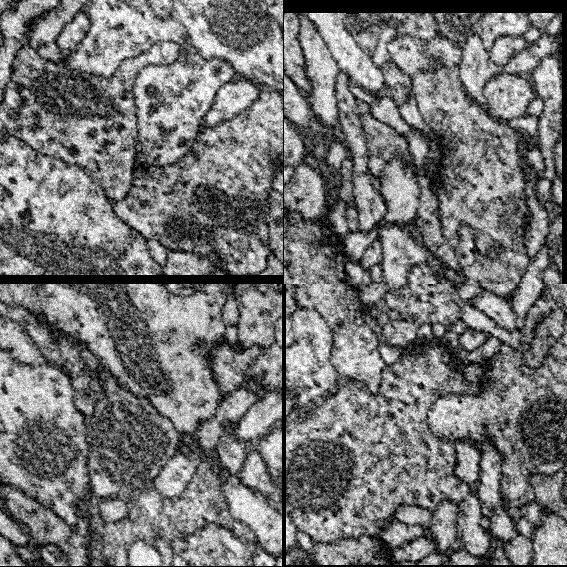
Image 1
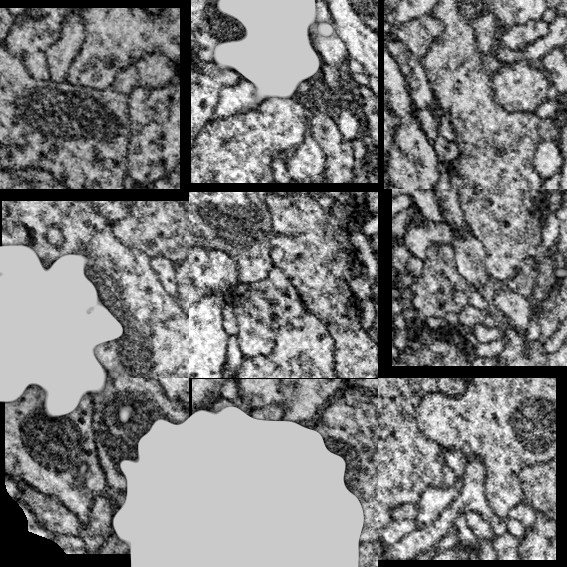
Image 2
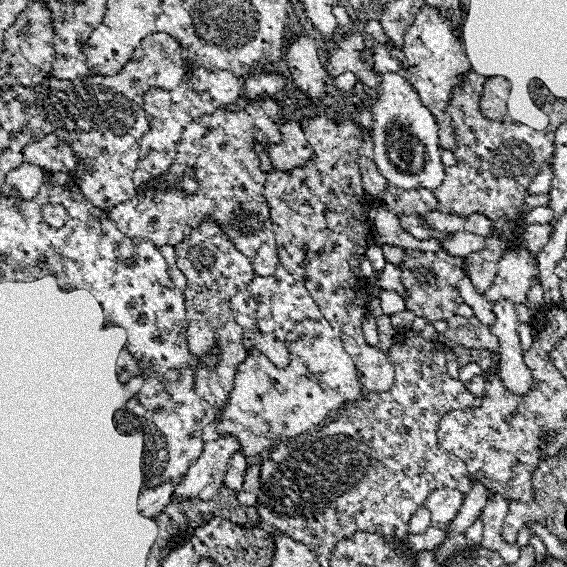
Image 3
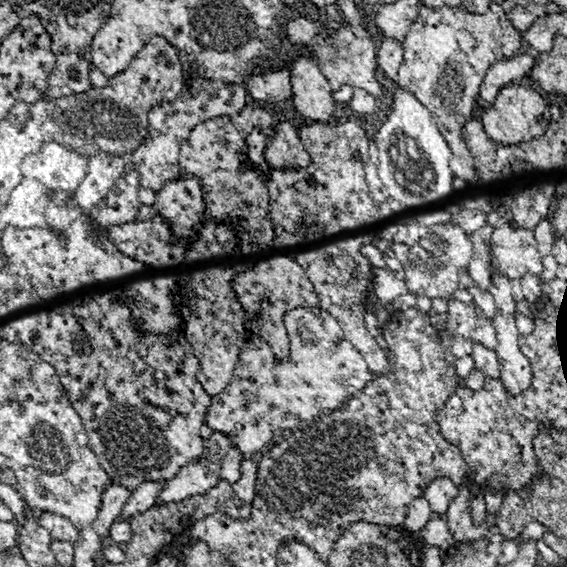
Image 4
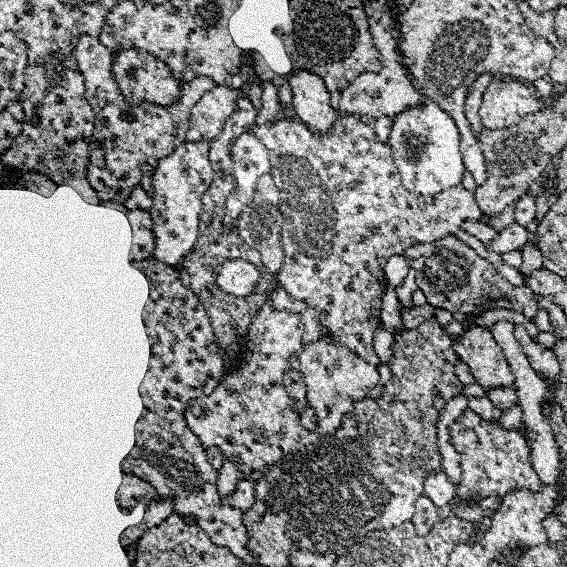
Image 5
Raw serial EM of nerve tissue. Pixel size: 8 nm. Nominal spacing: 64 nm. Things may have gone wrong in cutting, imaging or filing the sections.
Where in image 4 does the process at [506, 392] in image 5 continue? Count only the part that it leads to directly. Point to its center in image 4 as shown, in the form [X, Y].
[484, 360]

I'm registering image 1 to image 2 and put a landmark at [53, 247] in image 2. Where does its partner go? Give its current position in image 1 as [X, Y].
[50, 226]

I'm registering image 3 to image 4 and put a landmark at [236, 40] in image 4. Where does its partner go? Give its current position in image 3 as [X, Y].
[235, 34]

